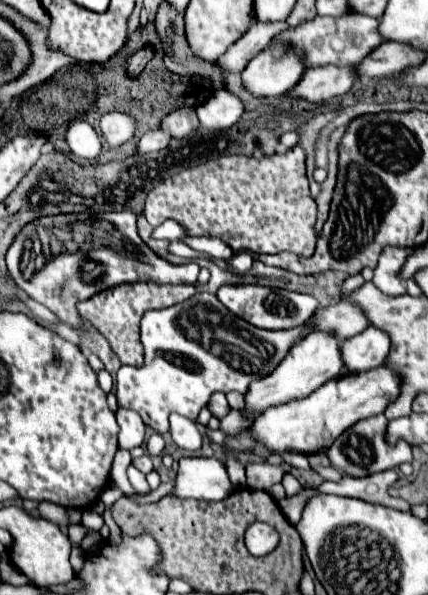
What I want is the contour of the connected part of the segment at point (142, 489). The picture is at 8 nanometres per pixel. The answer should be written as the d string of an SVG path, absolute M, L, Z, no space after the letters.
M129 465L127 475L129 475L129 483L131 483L131 487L135 489L137 495L147 495L151 491L149 485L147 485L147 481L145 481L145 475L139 469L135 469L133 465Z

